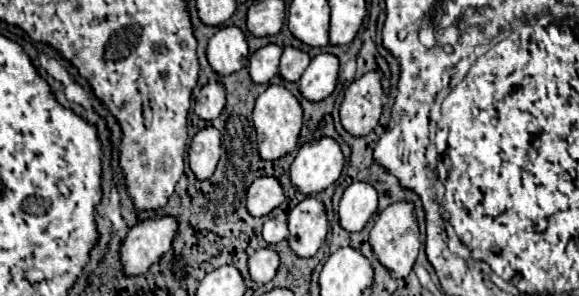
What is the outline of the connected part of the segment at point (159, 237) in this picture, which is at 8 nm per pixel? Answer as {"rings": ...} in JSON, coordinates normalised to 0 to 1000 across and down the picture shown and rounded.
{"rings":[[[263,730],[238,750],[218,797],[207,865],[218,932],[249,926],[276,865],[283,865],[307,791],[307,736]]]}

